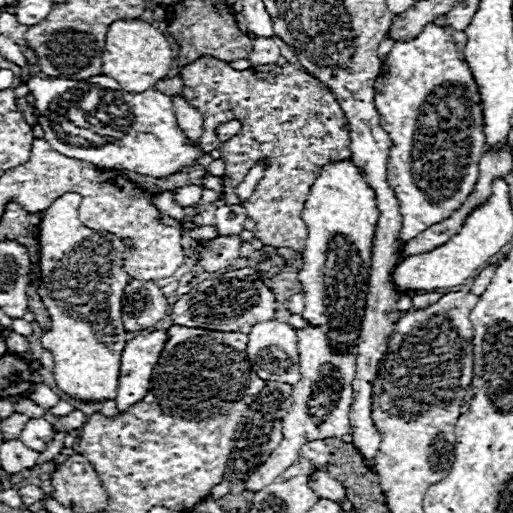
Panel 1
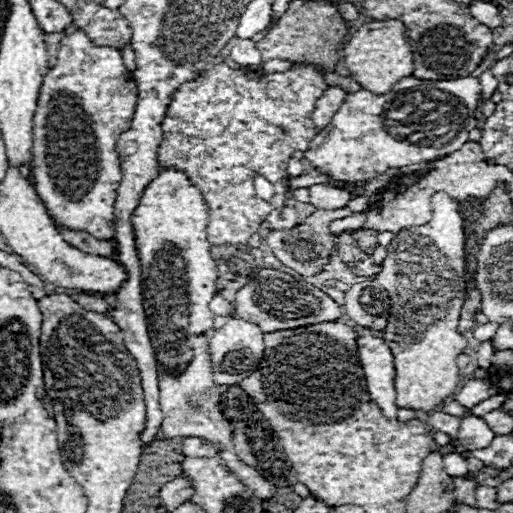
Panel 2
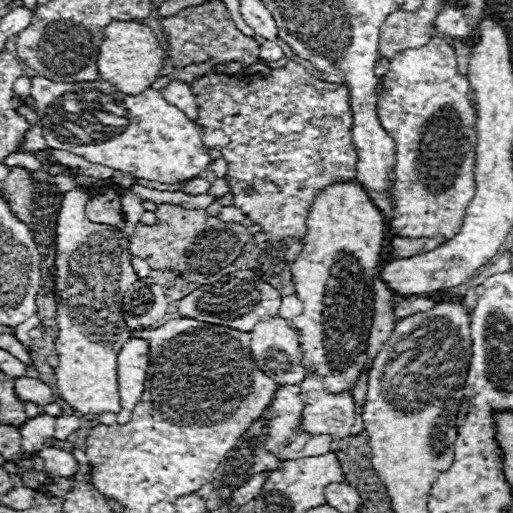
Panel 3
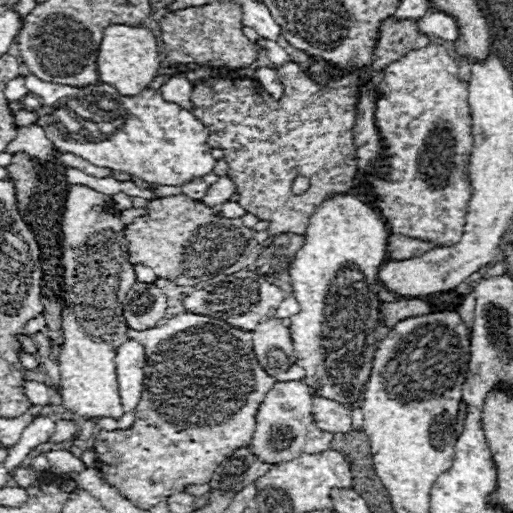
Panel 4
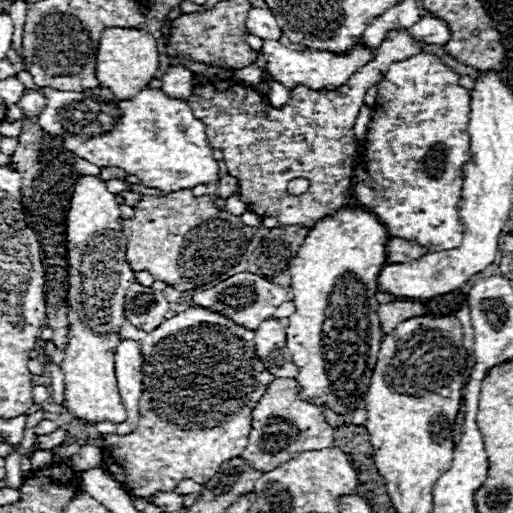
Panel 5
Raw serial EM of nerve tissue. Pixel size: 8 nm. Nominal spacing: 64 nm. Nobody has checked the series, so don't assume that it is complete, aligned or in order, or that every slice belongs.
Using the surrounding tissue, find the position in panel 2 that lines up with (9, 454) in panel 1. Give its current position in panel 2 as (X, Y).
(503, 454)

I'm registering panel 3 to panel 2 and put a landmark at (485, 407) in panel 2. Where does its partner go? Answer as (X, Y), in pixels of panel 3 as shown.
(27, 407)

